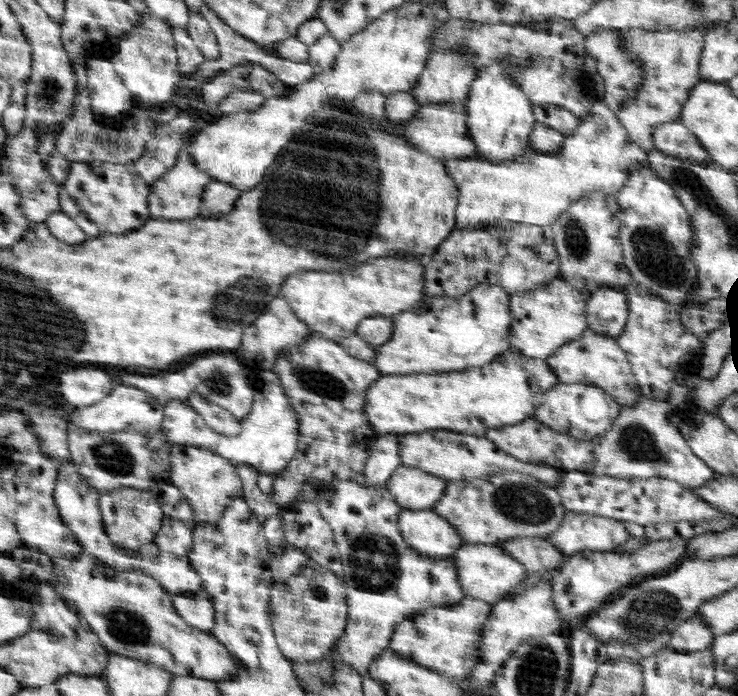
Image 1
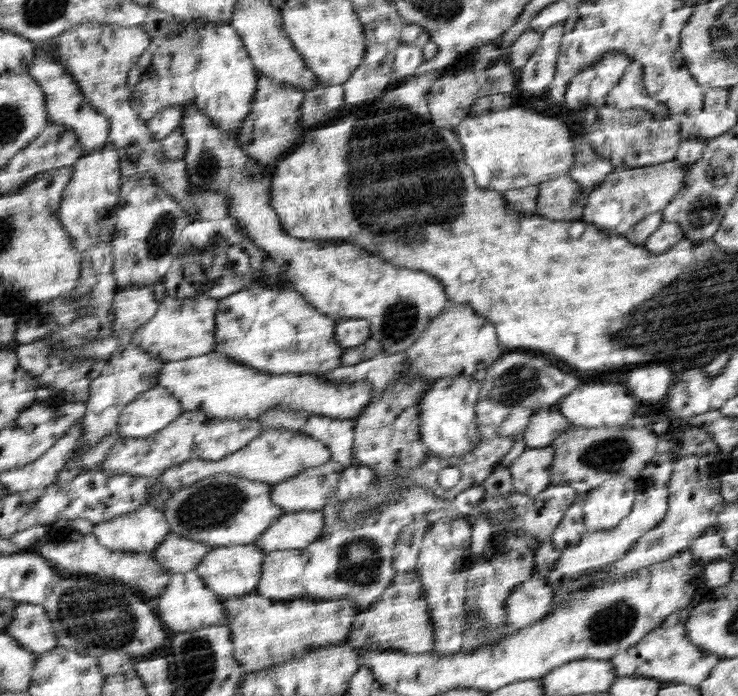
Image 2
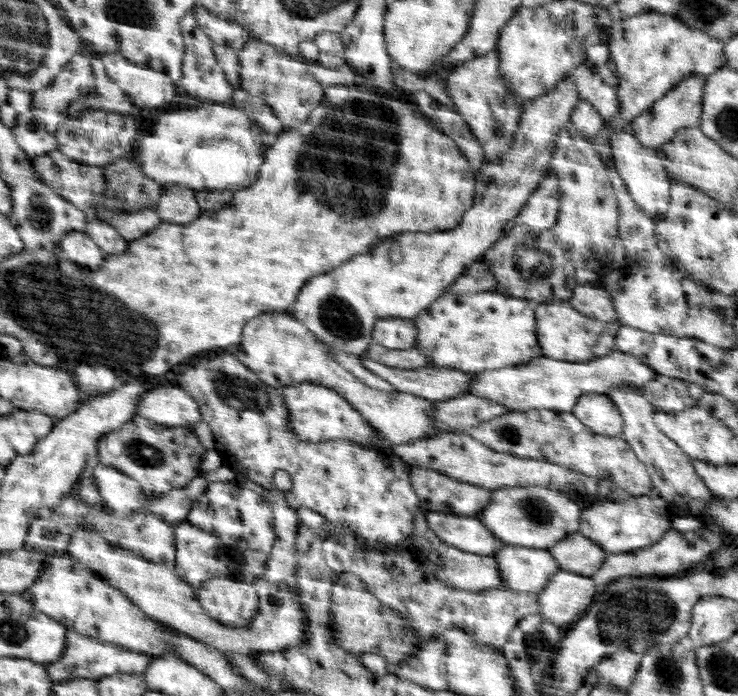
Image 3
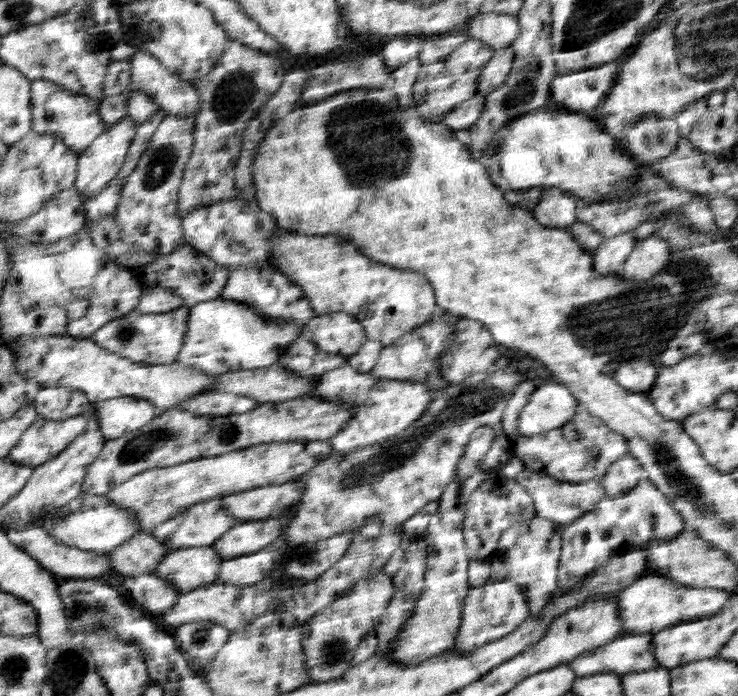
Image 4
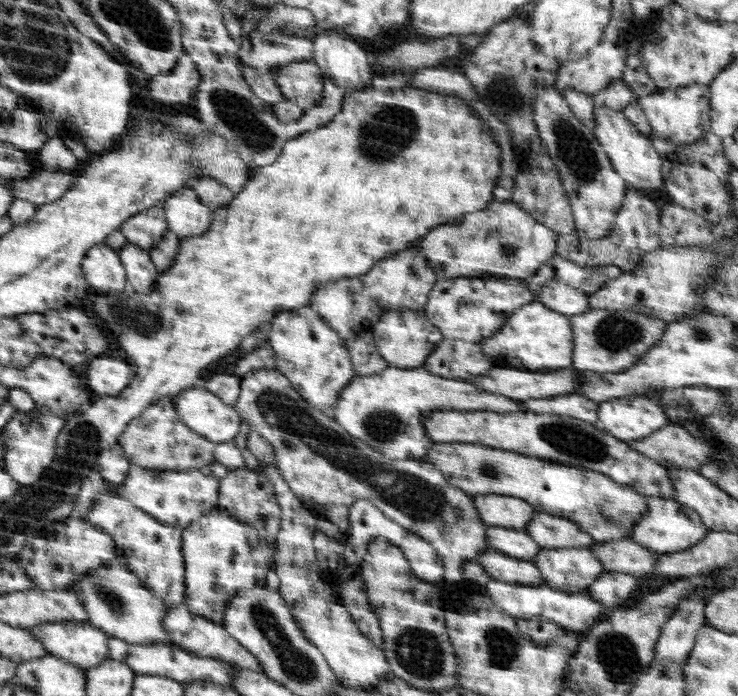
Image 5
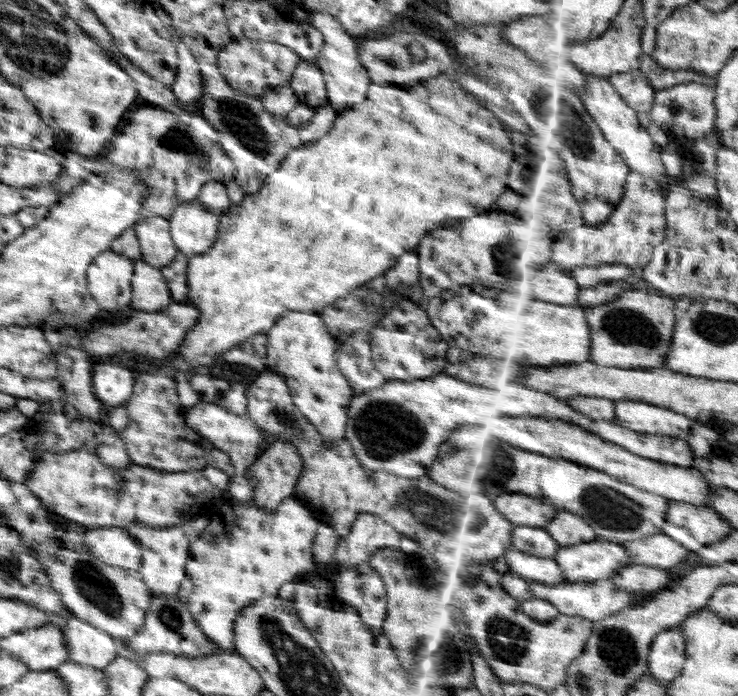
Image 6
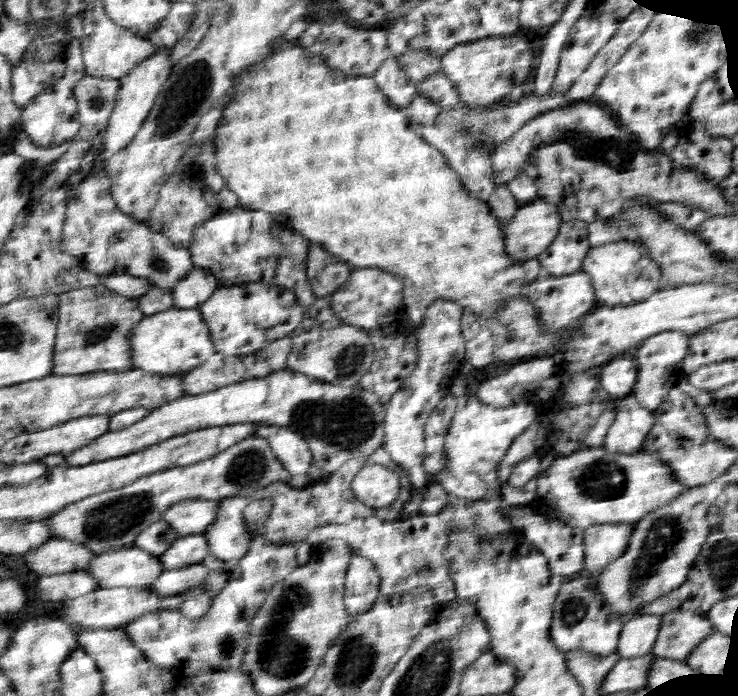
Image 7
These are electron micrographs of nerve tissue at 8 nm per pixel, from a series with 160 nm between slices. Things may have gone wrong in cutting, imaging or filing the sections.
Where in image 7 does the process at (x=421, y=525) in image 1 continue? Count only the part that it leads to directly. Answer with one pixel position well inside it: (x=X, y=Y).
(x=186, y=550)

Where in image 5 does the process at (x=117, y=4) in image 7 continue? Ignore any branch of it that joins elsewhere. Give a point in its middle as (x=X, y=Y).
(x=568, y=22)

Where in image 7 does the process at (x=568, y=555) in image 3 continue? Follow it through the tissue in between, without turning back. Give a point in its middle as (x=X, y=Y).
(x=55, y=557)

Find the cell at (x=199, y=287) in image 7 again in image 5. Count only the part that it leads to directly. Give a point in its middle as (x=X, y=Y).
(x=566, y=299)

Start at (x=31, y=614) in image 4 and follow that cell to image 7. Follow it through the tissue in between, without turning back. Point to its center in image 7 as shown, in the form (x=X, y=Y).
(x=6, y=596)

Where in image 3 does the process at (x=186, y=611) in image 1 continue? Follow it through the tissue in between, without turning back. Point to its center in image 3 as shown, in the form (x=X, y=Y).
(x=233, y=602)

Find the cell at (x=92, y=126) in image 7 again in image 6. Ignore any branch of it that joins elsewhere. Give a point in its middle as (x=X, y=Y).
(x=633, y=88)

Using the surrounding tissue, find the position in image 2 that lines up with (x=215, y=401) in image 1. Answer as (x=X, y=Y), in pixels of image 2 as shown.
(x=522, y=401)

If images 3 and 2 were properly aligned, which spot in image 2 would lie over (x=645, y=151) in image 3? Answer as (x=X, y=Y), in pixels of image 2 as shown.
(x=92, y=151)

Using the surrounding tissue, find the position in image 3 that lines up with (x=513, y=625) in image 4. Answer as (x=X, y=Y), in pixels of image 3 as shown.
(x=224, y=625)

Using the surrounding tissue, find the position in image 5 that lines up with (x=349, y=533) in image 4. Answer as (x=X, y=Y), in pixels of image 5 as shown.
(x=388, y=533)

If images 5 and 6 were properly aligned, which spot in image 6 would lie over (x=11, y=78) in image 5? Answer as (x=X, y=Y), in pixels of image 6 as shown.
(x=10, y=84)

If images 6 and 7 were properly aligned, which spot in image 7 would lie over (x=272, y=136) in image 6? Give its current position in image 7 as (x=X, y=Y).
(x=464, y=130)

